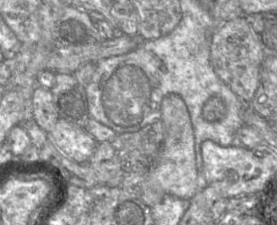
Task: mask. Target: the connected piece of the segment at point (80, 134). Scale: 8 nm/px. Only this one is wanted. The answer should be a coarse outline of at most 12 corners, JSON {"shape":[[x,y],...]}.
{"shape":[[60,118],[50,135],[77,163],[98,144],[84,128]]}

